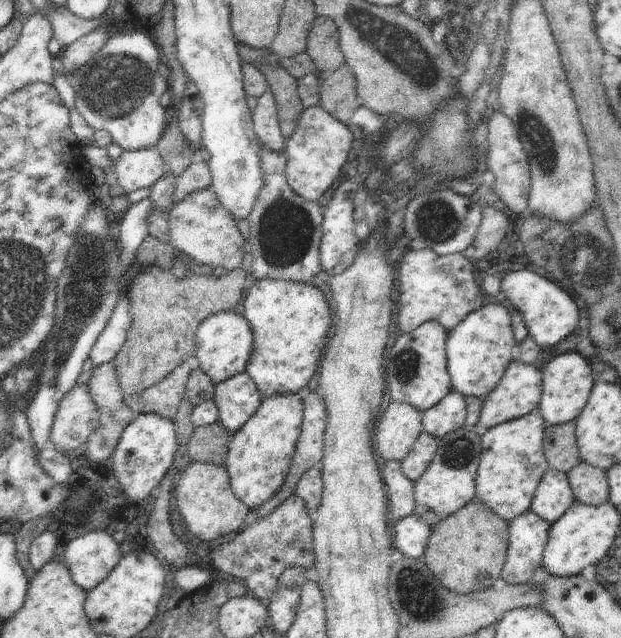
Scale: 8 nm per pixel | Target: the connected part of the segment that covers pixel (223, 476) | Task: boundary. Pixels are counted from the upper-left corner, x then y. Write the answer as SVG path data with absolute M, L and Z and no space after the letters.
M195 462L178 474L173 489L173 501L184 517L187 529L203 541L213 541L229 533L241 531L248 520L248 507L234 494L230 475L223 466Z

